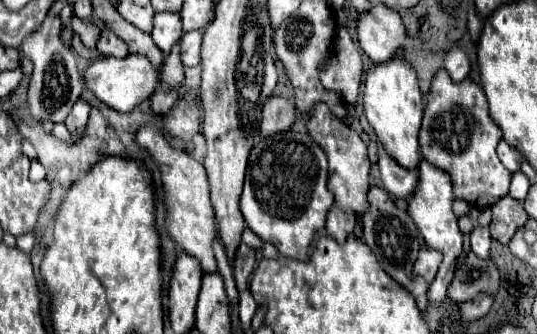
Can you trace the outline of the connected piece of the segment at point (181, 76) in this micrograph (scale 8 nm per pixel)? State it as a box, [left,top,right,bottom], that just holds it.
[161,41,185,95]

